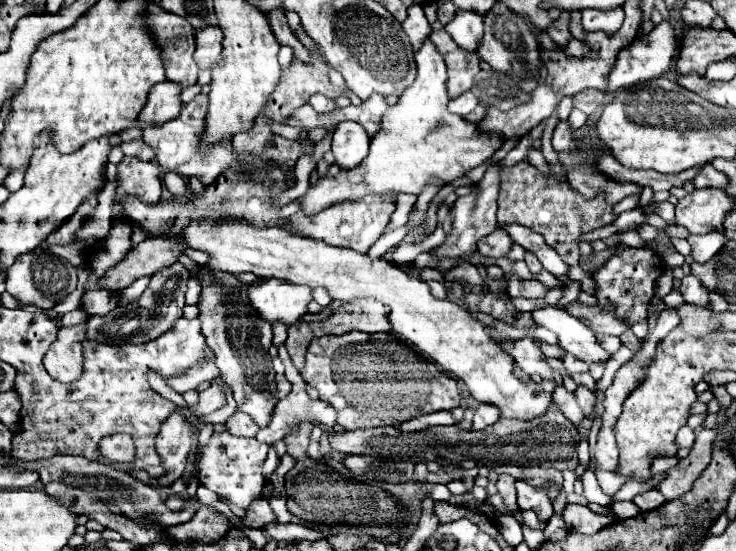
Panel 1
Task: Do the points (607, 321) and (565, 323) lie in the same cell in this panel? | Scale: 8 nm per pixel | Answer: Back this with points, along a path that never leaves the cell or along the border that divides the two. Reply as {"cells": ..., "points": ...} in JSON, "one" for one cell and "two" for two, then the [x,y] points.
{"cells":"two","points":[[565,309],[569,314],[572,314],[574,317],[577,317],[581,320]]}

